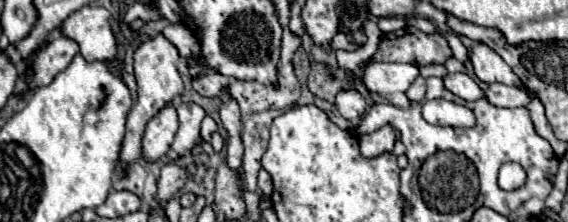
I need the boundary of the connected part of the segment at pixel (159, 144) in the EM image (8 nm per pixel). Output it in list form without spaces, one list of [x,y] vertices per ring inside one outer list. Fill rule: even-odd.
[[[166,104],[148,124],[142,138],[142,158],[154,162],[170,150],[174,134],[178,130],[178,114],[174,104]]]

